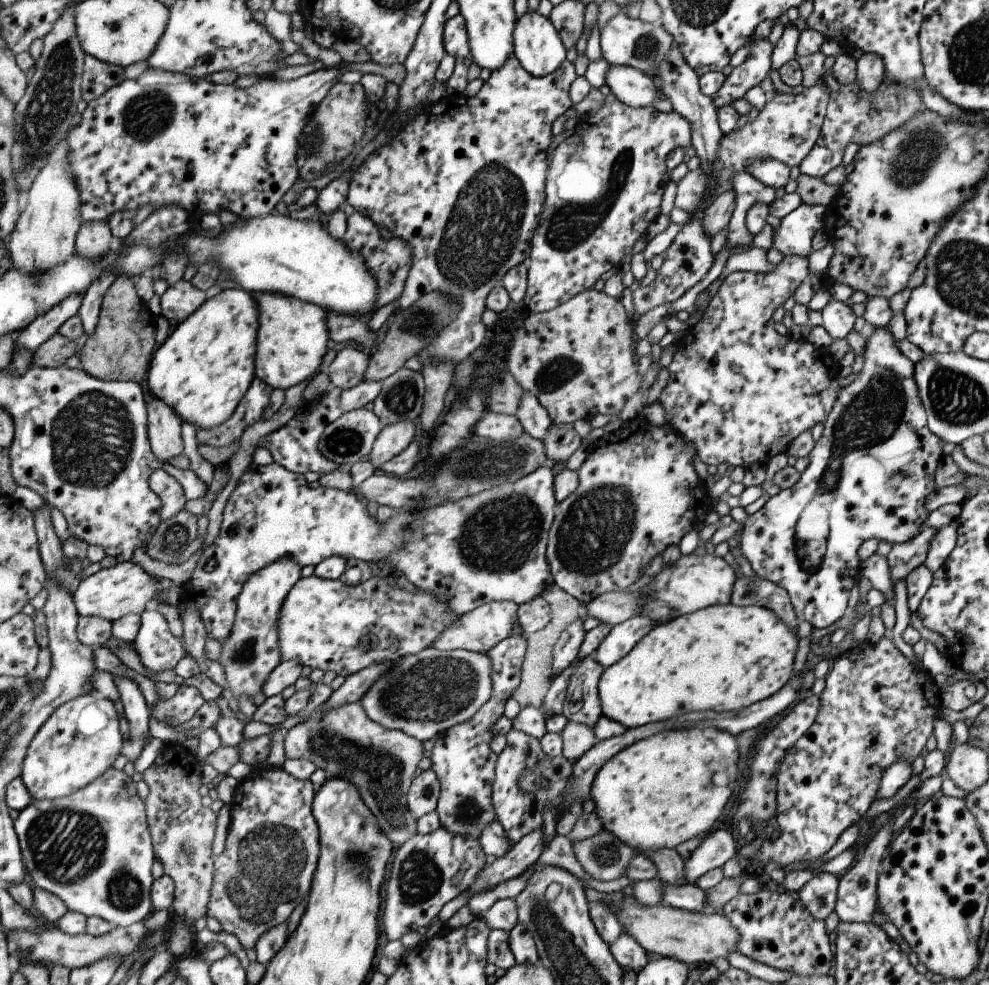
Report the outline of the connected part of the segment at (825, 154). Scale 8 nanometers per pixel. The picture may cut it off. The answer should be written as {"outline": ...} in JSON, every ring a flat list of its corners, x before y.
{"outline":[[831,69,822,72,821,80,829,89,826,113,815,144,798,164,799,172,810,177,820,179,826,172,834,169,841,162,845,146,851,144,861,146,878,141,883,135,890,133,890,130,905,125,922,107,922,92,919,89,897,84,893,79,887,78,883,92,875,90,870,93,863,92,856,80,839,84]]}

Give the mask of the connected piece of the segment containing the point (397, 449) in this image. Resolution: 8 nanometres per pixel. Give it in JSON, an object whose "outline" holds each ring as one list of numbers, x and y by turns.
{"outline":[[399,421,384,426,373,441,369,451,369,460,375,471,380,464,399,454,415,436,415,425,412,421]]}

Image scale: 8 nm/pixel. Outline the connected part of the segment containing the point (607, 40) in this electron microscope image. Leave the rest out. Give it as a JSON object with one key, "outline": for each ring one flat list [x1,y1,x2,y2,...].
{"outline":[[621,11,610,18,599,31,601,56,609,65,625,65,643,72,651,70,656,75,656,66,664,61,673,44,672,36,659,23,643,23,639,19,629,19]]}

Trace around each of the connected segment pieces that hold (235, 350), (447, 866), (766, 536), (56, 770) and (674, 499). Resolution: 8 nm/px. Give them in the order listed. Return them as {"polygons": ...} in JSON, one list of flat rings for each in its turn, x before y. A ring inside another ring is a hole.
{"polygons":[[[223,290,192,312,185,320,171,325,164,341,152,352,146,375,149,398,160,400,195,429,209,430,219,426,235,410,250,382,254,379,254,354,257,310,251,296,243,290]],[[441,826,429,834,418,832,407,839,395,852,385,882,385,900,379,916,385,938,400,939,405,933,427,927,443,904,470,886,487,860,477,839,451,834]],[[869,329,865,331,866,343,863,352,863,367,858,372,853,381,844,388,836,388,838,395,835,399,833,408,829,411,823,422,823,430,821,437,814,442,814,447,809,451,807,458,809,462,803,472,800,472,797,482,790,489,783,489,778,494,769,497,763,506,750,514,745,520,740,531,740,543,738,544,741,556,749,562,753,572,760,579,772,582,774,585,780,586,789,597,796,622,807,620,812,628,825,628,829,624,835,622,850,610,847,596,849,590,853,588,854,583,859,581,860,561,857,556,857,549,862,542,867,539,886,540,893,543,905,542,908,538,914,537,918,533,919,526,928,512,922,507,924,498,929,492,935,492,935,482,933,481,933,472,935,468,943,463,941,447,944,442,939,440,926,425,926,414,921,404,914,380,912,378,912,370,914,364,905,358,895,346,895,340,892,334,885,329]],[[96,693,77,697,60,706,35,735,24,760,21,777,34,800,55,800,69,796,72,792,90,785,97,777,101,777,111,769,113,760,119,756,119,750,122,750,121,734,117,724,119,720,111,700,101,698]],[[642,415,626,420,621,425,621,429,617,433,604,434,597,441,588,446,586,459,577,468,577,488,564,498,561,502,556,503,554,519,548,530,548,539,546,542,545,558,548,568,553,579,553,586,559,587,569,596,578,600,585,605,591,599,609,591,625,591,633,586,638,586,645,580,643,570,645,570,652,558,662,553,664,548,671,544,678,545,679,540,689,532,696,529,697,524,701,522,705,515,710,512,711,501,707,495,707,487,704,482,697,476,693,469,693,454,696,454,694,444,677,432,667,422,663,426,654,426,650,424]]]}

